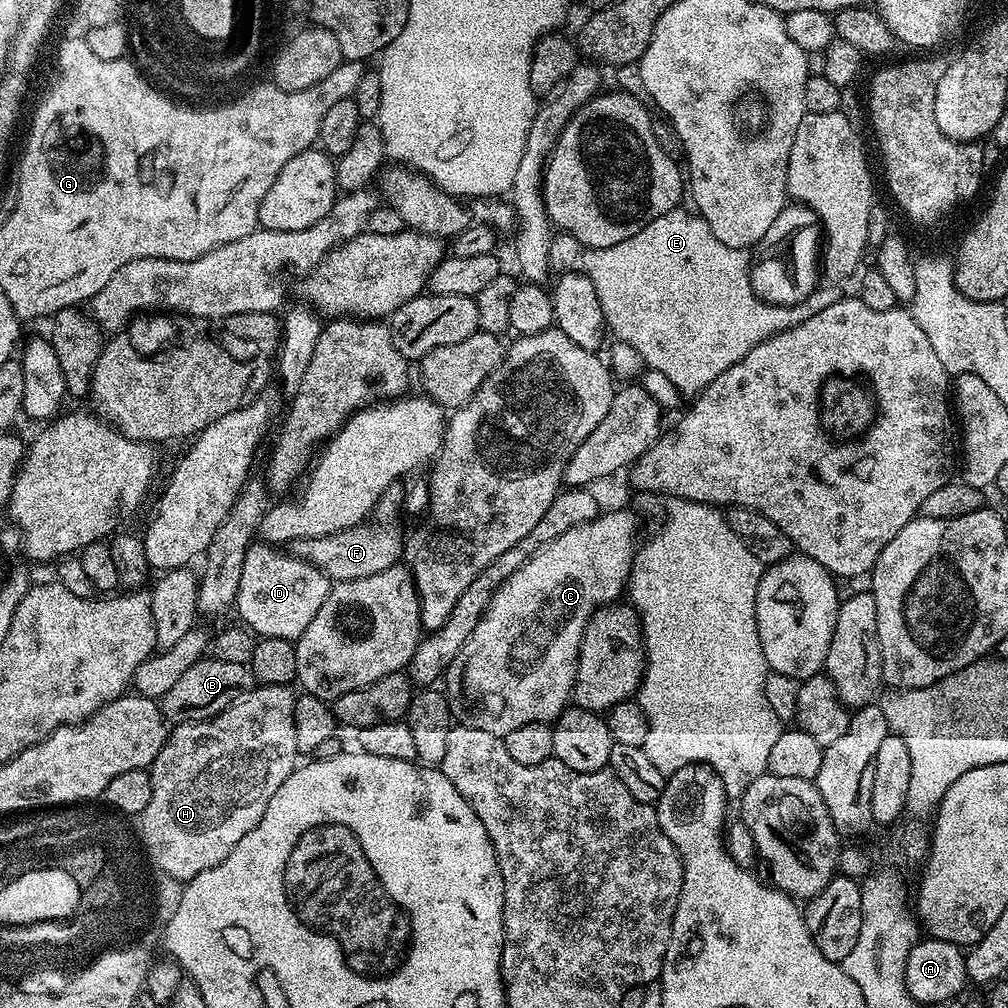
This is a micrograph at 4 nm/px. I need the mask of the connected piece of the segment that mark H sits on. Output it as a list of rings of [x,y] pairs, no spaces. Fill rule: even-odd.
[[[269,684],[253,686],[217,716],[211,716],[209,720],[190,720],[186,724],[177,724],[169,731],[167,742],[162,746],[158,758],[154,758],[154,762],[150,765],[152,789],[150,790],[150,802],[146,805],[147,816],[144,818],[144,832],[152,856],[155,856],[156,861],[167,868],[168,872],[176,876],[197,876],[202,874],[202,870],[210,870],[210,866],[218,866],[218,862],[222,862],[222,858],[226,858],[226,854],[230,854],[230,850],[234,850],[234,846],[238,846],[238,842],[242,842],[242,838],[246,838],[246,834],[250,834],[250,830],[258,826],[262,814],[266,814],[266,806],[270,798],[274,798],[274,790],[278,790],[278,786],[286,782],[288,775],[296,771],[298,767],[298,759],[296,760],[298,738],[294,722],[296,696],[294,692],[291,692],[292,690],[288,686],[270,686]]]

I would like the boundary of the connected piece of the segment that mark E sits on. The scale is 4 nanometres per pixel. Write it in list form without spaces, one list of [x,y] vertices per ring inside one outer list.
[[[678,207],[673,212],[662,214],[662,218],[654,218],[654,222],[642,226],[634,238],[626,238],[626,242],[587,249],[583,253],[582,268],[588,273],[590,282],[594,282],[594,290],[598,290],[605,325],[611,331],[613,328],[621,341],[634,347],[649,369],[652,367],[661,372],[677,388],[673,388],[677,393],[698,394],[707,384],[714,382],[722,370],[730,370],[730,366],[750,354],[754,346],[778,332],[806,322],[806,318],[814,318],[818,310],[834,306],[842,296],[835,287],[818,286],[800,304],[767,304],[752,289],[754,260],[748,257],[749,249],[718,242],[714,230],[710,230],[700,215],[692,210],[684,211],[683,207]]]

